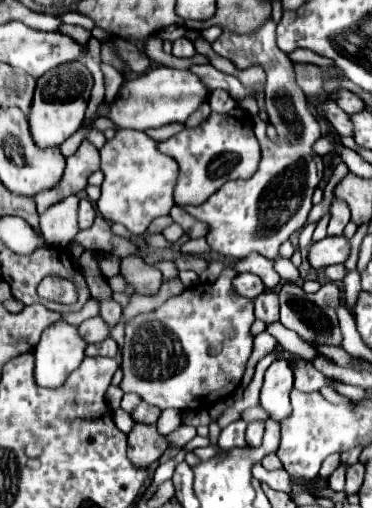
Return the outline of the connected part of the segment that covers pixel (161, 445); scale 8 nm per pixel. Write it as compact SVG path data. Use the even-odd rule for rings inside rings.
M135 424L129 434L127 456L135 468L149 468L169 448L167 436L157 432L155 424Z

